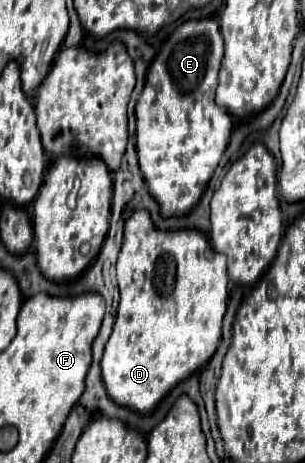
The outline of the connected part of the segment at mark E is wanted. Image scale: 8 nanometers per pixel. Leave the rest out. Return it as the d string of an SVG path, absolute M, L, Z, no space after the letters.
M215 18L187 20L183 22L163 44L161 52L153 60L147 72L147 82L135 108L137 116L137 156L139 168L143 172L145 184L151 188L151 196L161 206L163 216L181 216L187 214L201 198L207 188L209 178L213 176L233 130L233 118L227 108L219 108L215 102L217 74L223 58L223 38L219 32L219 22Z

